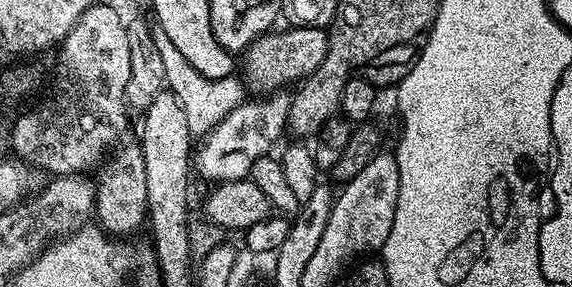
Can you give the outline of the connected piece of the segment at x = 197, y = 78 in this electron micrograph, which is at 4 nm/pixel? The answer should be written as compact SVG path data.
M155 30L153 36L154 48L160 53L164 65L166 86L186 108L188 129L191 136L202 137L206 135L210 128L214 127L224 117L228 117L228 113L232 113L232 109L236 109L242 104L244 101L244 95L242 95L243 80L237 74L219 79L204 77L200 73L196 73L196 69L192 69L192 65L188 65L187 59L180 54L180 49L176 49L176 45L172 45L172 41L168 41L168 33Z

